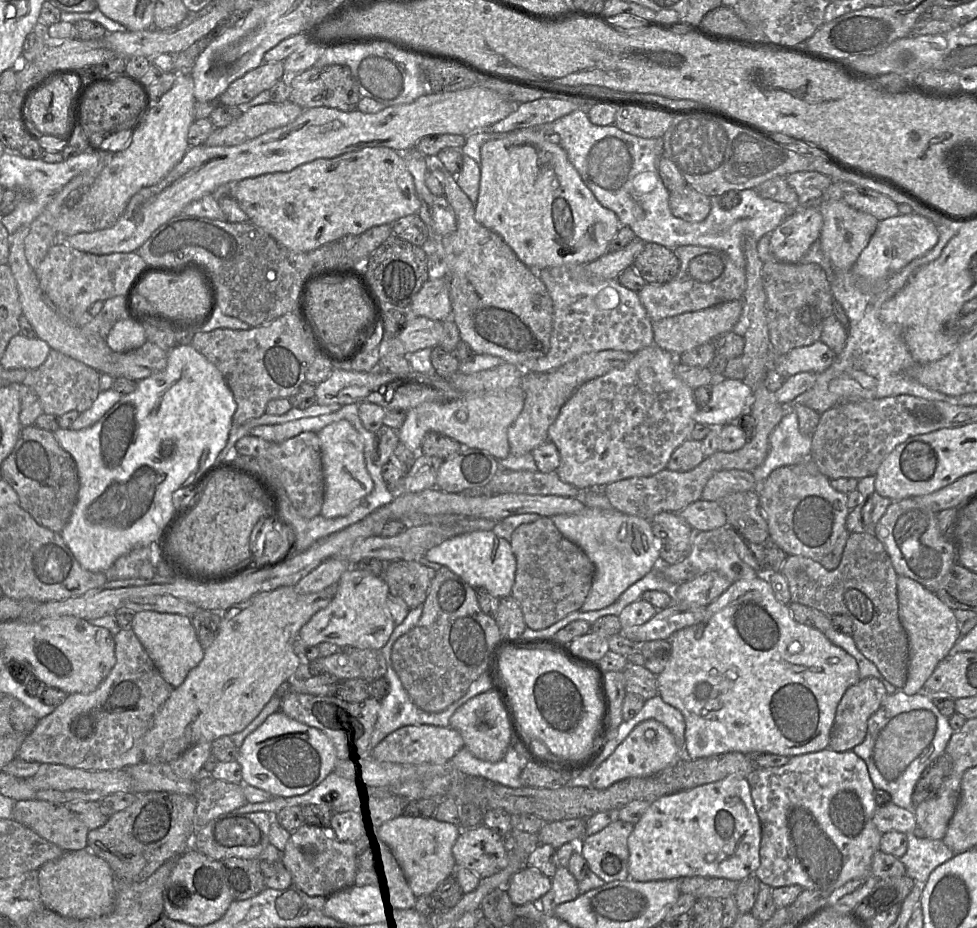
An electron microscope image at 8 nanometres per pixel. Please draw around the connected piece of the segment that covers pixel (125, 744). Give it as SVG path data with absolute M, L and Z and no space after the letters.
M121 629L114 636L114 641L116 663L108 676L91 693L69 694L54 712L39 720L21 744L18 759L41 764L61 764L87 771L119 770L143 762L144 737L174 688L163 679L132 629Z

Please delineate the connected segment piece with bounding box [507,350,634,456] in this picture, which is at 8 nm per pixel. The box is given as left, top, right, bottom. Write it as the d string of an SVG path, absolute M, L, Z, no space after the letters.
M617 350L590 352L544 373L526 372L522 375L521 388L524 393L524 405L516 420L509 426L507 438L509 456L522 456L544 444L548 439L548 429L552 425L562 406L572 394L586 381L600 377L613 369L623 368L634 353Z

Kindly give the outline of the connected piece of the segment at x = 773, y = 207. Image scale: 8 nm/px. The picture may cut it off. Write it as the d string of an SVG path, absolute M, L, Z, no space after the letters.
M580 109L553 122L528 129L537 129L544 135L558 134L560 147L599 203L613 211L620 224L631 228L637 239L645 243L656 243L671 250L685 245L714 248L725 252L737 267L744 269L741 236L750 234L758 242L796 211L786 204L761 197L753 189L747 189L739 191L740 203L731 209L722 208L720 195L710 197L711 210L706 219L697 223L688 222L672 214L670 191L658 173L658 161L664 155L663 138L640 138L614 124L597 126Z

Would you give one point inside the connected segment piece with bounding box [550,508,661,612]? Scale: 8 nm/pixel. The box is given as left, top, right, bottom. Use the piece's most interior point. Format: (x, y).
(623, 548)

